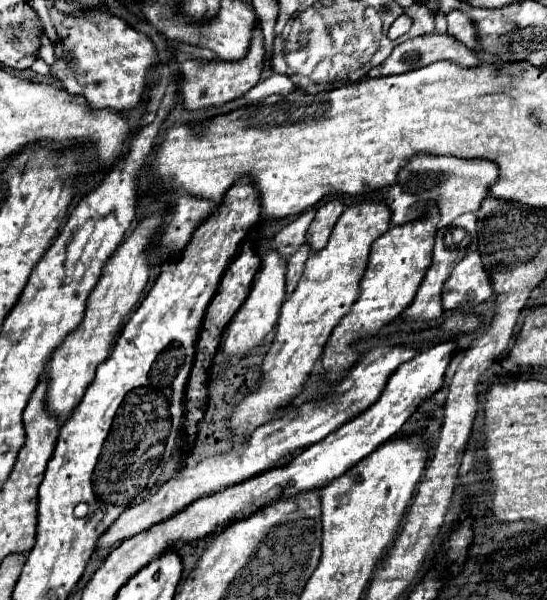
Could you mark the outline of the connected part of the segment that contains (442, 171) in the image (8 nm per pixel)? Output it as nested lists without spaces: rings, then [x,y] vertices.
[[[417,155],[407,167],[399,171],[395,185],[391,187],[387,205],[391,207],[391,223],[407,223],[421,215],[419,201],[435,201],[449,211],[449,223],[463,213],[475,213],[483,199],[489,195],[489,187],[497,181],[499,167],[487,159],[457,159],[457,157],[427,157]]]

